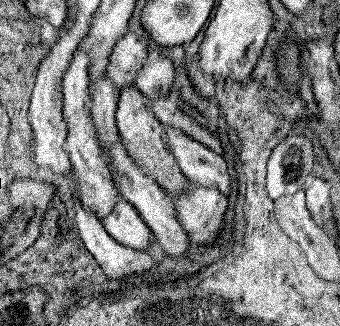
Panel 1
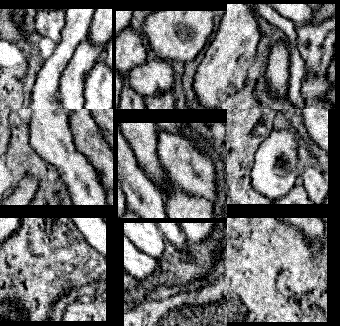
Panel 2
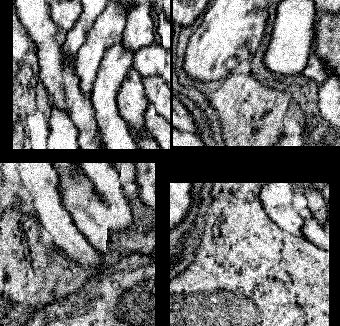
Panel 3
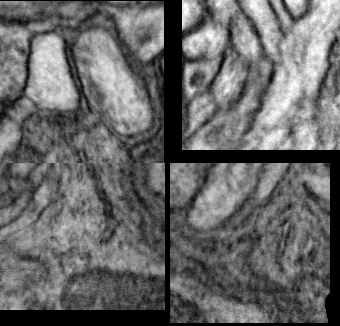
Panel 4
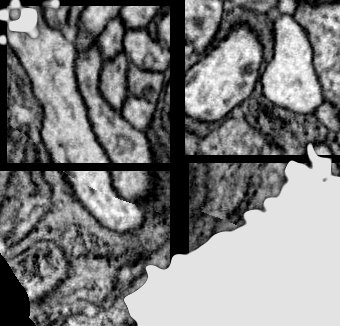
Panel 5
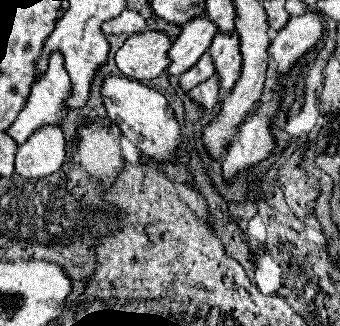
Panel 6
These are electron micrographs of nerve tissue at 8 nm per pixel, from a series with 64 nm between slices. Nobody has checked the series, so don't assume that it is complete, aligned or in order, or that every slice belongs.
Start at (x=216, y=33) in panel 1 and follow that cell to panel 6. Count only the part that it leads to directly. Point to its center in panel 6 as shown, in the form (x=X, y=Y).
(x=143, y=115)

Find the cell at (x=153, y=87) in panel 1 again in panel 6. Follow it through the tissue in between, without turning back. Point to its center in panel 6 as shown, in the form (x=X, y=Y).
(x=194, y=38)

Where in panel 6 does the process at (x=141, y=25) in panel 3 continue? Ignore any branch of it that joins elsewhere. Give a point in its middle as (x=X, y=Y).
(x=179, y=3)

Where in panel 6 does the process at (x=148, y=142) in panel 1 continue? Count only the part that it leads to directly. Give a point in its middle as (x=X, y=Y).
(x=224, y=50)

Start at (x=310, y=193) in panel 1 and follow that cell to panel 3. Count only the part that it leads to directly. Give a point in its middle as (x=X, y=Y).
(x=317, y=202)

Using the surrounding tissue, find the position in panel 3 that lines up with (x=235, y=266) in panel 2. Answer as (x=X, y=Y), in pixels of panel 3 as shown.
(x=242, y=271)

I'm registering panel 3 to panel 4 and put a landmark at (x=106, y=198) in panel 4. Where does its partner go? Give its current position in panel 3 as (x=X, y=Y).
(x=218, y=218)

